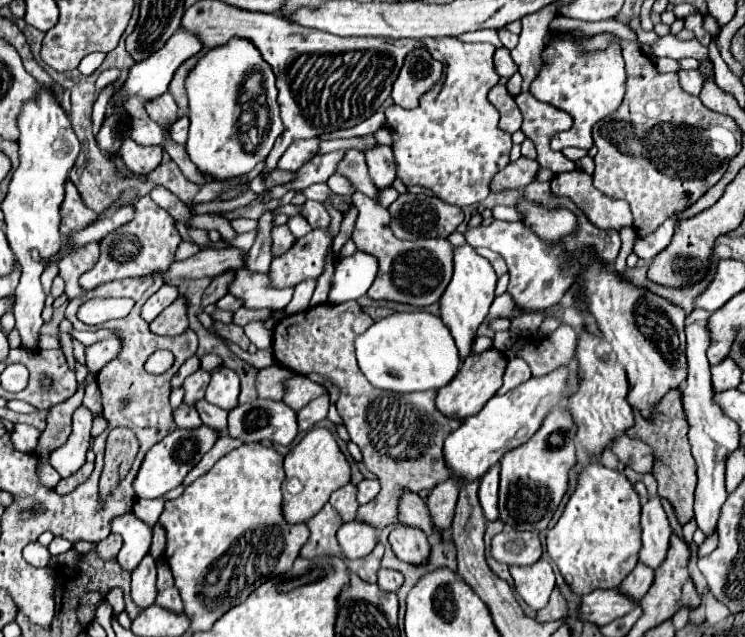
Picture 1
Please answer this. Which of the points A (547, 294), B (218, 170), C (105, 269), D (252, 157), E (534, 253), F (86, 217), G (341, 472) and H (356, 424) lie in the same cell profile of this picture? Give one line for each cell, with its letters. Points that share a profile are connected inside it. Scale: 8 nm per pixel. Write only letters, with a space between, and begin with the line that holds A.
A E
B D
C
F
G
H

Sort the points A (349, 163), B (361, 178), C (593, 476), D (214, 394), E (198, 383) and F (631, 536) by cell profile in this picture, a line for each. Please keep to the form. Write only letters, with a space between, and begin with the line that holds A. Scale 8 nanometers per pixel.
A B
C F
D
E

